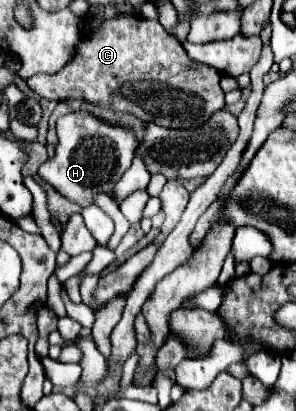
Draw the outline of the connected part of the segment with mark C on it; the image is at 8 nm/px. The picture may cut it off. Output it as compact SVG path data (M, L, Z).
M117 17L107 21L97 33L83 33L73 61L63 67L57 75L35 75L27 85L37 95L69 95L69 99L93 99L111 105L117 111L131 113L147 123L155 123L171 129L189 129L205 123L215 111L219 111L223 101L223 91L219 87L219 73L207 65L193 63L183 45L171 37L159 21L147 21L143 17Z

